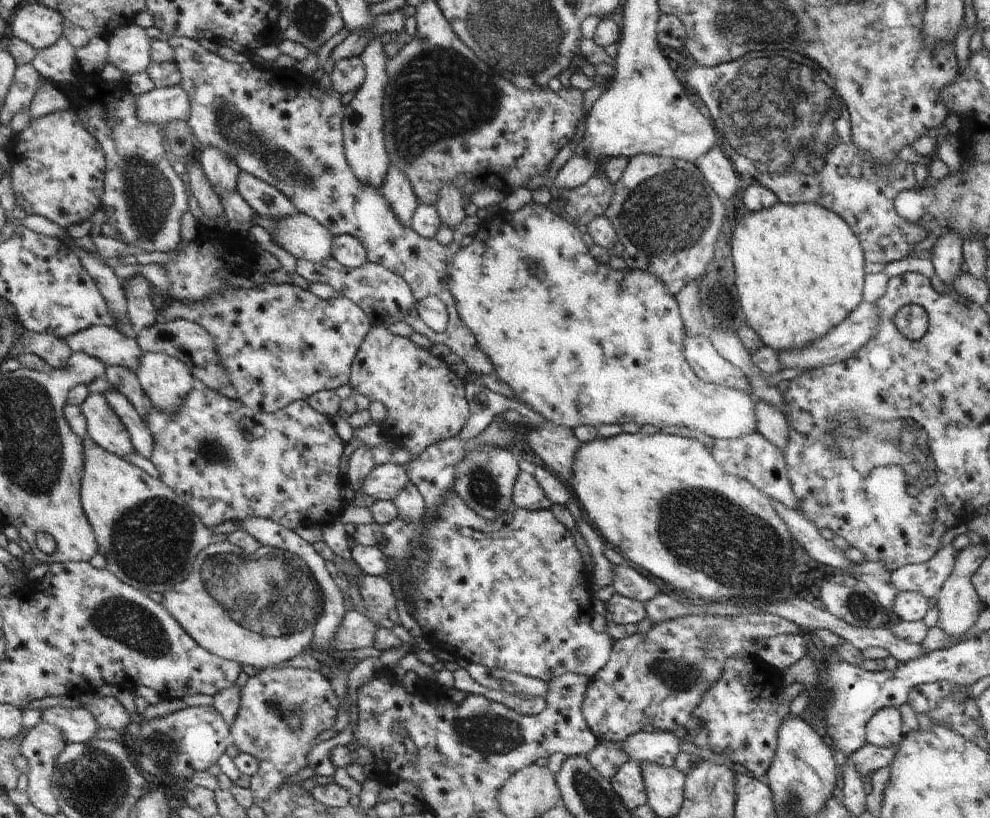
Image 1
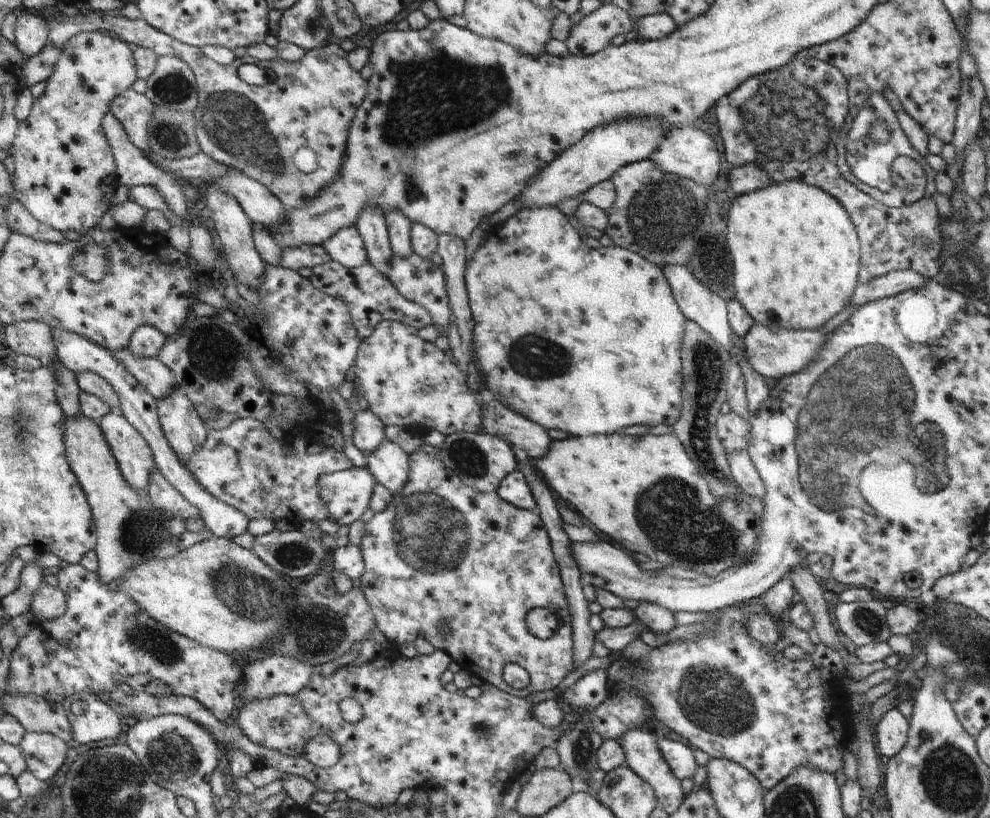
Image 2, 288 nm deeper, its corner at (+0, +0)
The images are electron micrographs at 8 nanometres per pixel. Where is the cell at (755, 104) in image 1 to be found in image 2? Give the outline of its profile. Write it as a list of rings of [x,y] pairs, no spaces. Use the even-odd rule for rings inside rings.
[[[797,54],[793,60],[789,60],[785,66],[781,66],[777,70],[757,74],[757,76],[749,76],[735,90],[731,90],[727,96],[721,96],[715,102],[717,126],[719,126],[719,132],[721,132],[721,140],[723,140],[723,158],[733,168],[743,168],[747,164],[757,164],[759,168],[765,170],[765,174],[771,178],[773,184],[801,182],[801,184],[821,188],[825,194],[835,198],[845,208],[849,220],[855,226],[859,246],[861,246],[861,266],[871,274],[871,278],[885,276],[887,272],[913,270],[913,272],[925,276],[927,280],[931,280],[941,270],[939,260],[937,260],[939,252],[941,252],[941,218],[939,218],[939,214],[935,210],[935,202],[933,202],[933,194],[937,192],[937,188],[935,188],[935,170],[931,170],[927,166],[925,158],[919,156],[917,150],[913,150],[913,146],[909,144],[909,138],[903,136],[903,130],[897,124],[895,112],[891,110],[887,100],[881,94],[869,94],[867,100],[869,102],[865,104],[865,108],[861,108],[857,112],[855,122],[857,124],[869,124],[871,138],[877,140],[877,142],[885,142],[881,150],[909,150],[909,152],[905,152],[905,156],[915,160],[925,172],[925,180],[927,180],[925,196],[921,200],[917,200],[915,204],[911,204],[911,206],[905,206],[905,208],[899,208],[899,210],[897,208],[887,208],[885,204],[881,204],[873,196],[869,196],[869,194],[861,192],[859,188],[855,188],[851,182],[847,182],[837,172],[835,144],[837,144],[839,132],[843,128],[843,122],[847,120],[847,110],[849,110],[847,80],[843,78],[843,74],[835,66],[825,64],[821,60],[807,58],[803,54]]]

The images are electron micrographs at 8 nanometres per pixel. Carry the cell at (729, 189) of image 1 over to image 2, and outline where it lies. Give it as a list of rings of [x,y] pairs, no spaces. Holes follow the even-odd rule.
[[[683,126],[669,132],[669,136],[665,136],[665,140],[661,140],[661,144],[653,150],[649,160],[653,160],[661,168],[661,172],[693,180],[699,186],[711,186],[721,168],[719,152],[713,146],[713,138],[701,130],[695,130],[693,126]]]

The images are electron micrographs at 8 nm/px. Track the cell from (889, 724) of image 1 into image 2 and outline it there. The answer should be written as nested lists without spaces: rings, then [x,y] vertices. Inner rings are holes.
[[[897,708],[889,710],[875,728],[877,754],[887,760],[897,756],[897,752],[901,752],[901,748],[907,742],[907,734],[909,734],[909,720],[905,720],[897,712]]]

